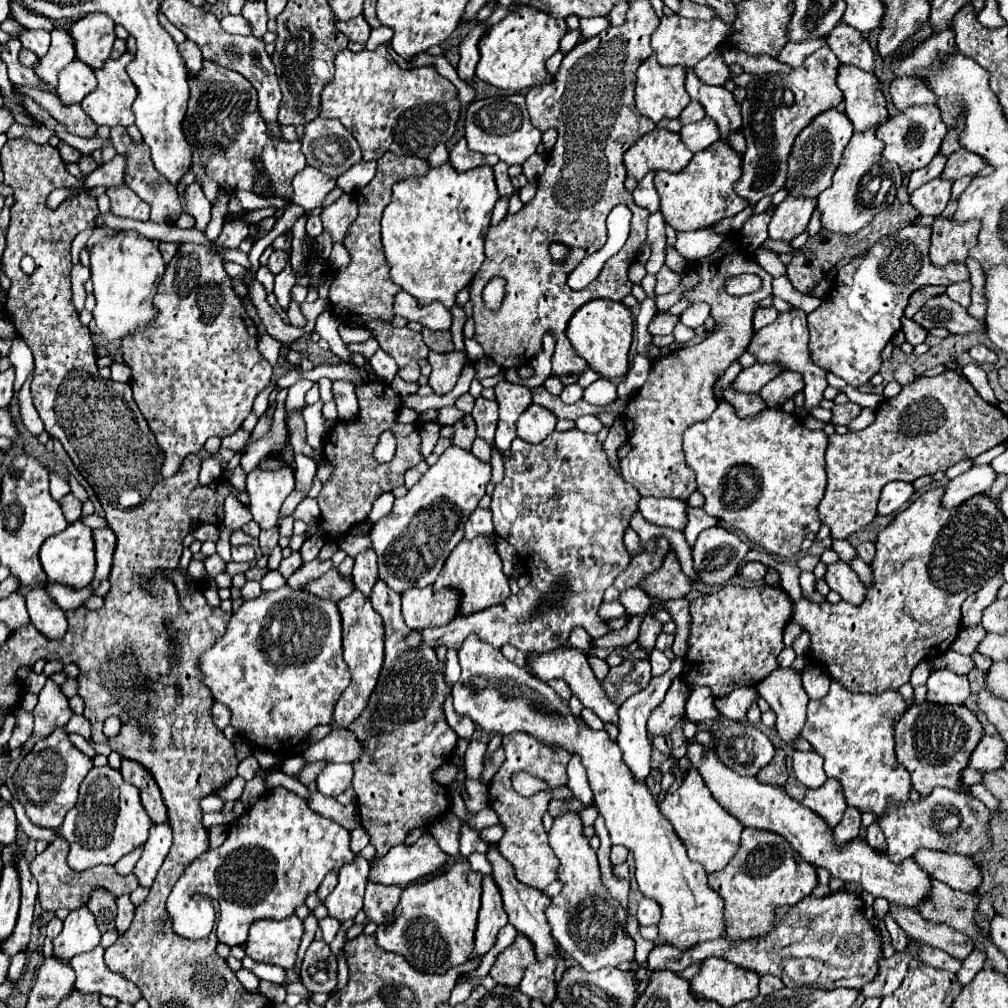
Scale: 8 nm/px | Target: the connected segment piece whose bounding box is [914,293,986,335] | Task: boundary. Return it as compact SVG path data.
M946 293L936 295L934 299L926 301L924 307L914 315L914 321L918 325L922 325L924 329L944 327L952 335L956 335L956 333L984 333L986 331L980 321L970 317L966 313L966 309L960 303L952 301Z

